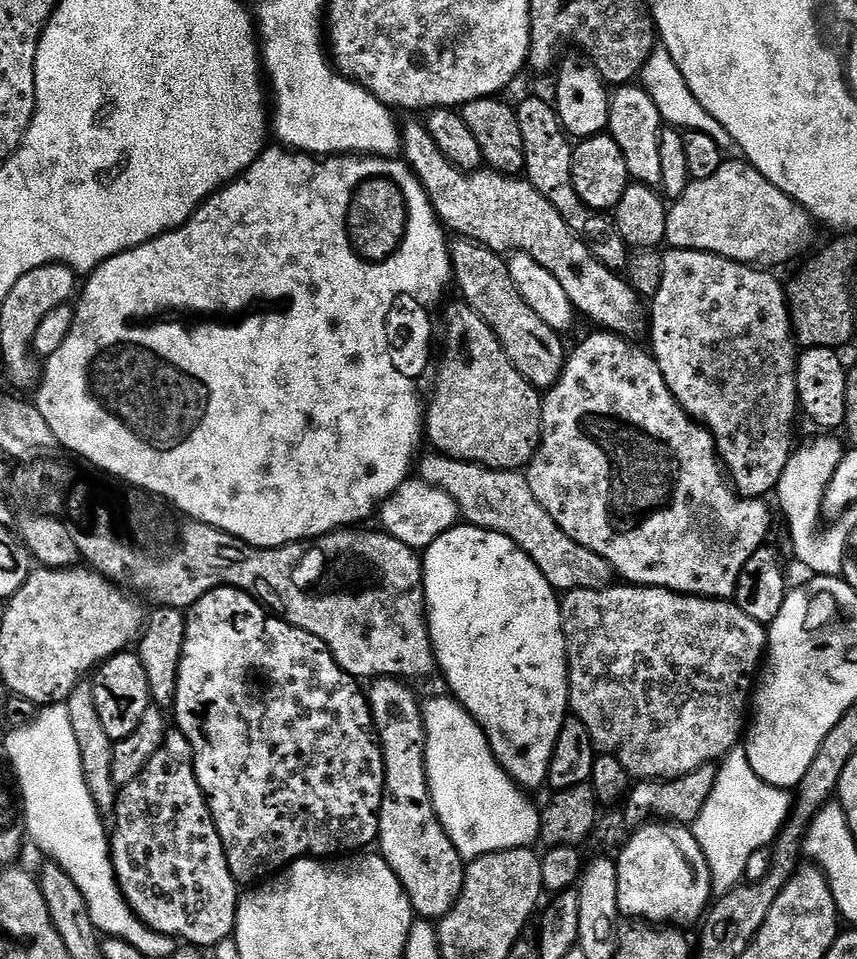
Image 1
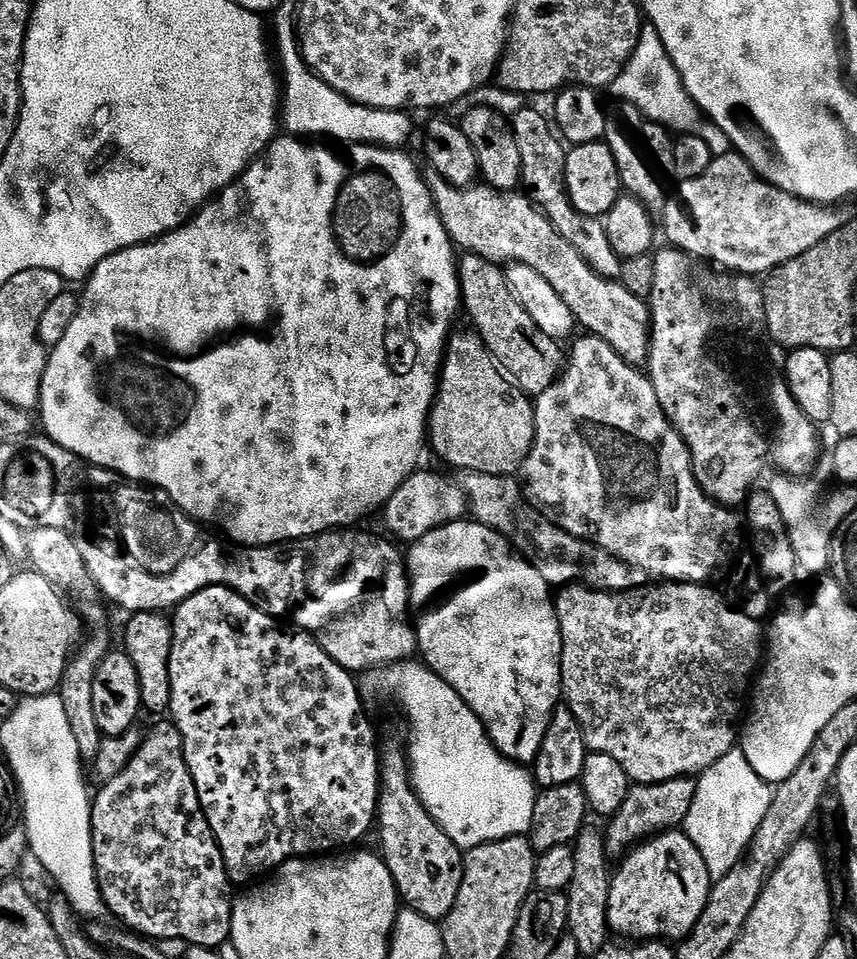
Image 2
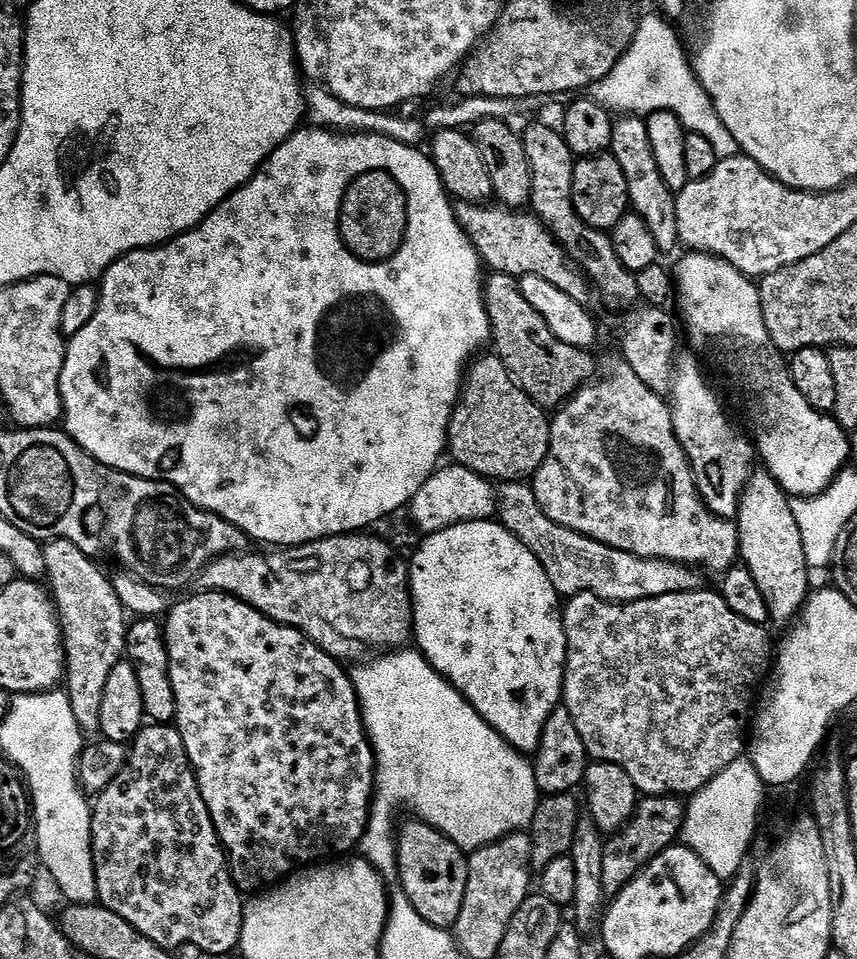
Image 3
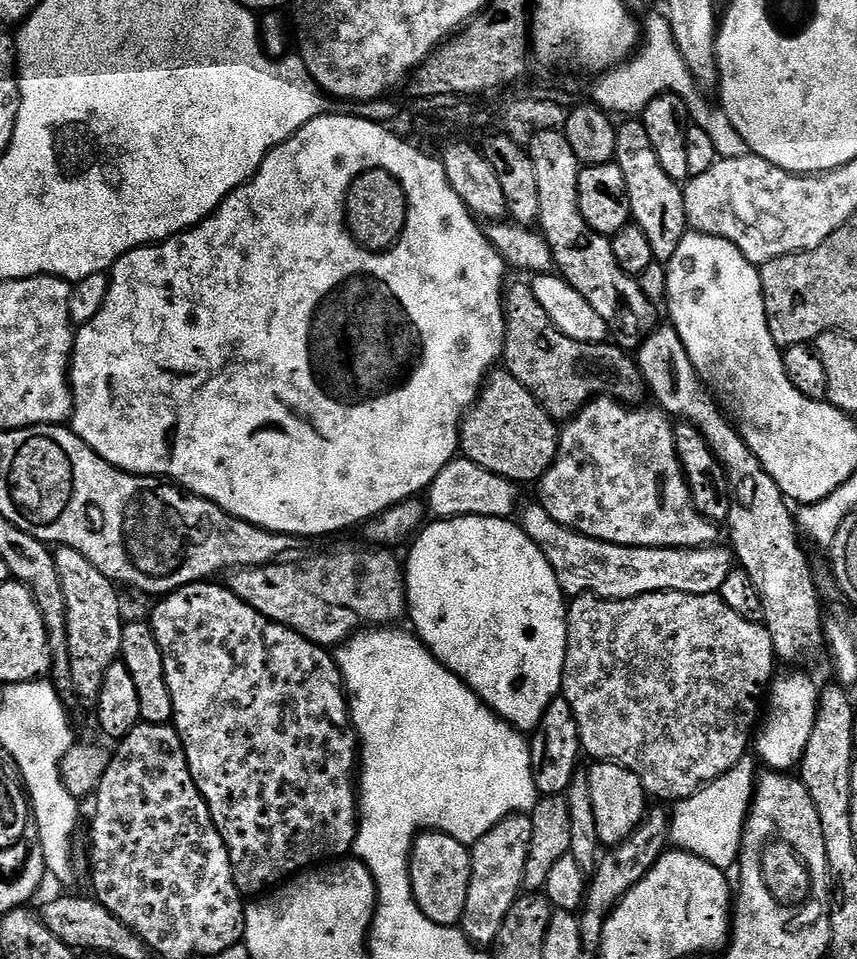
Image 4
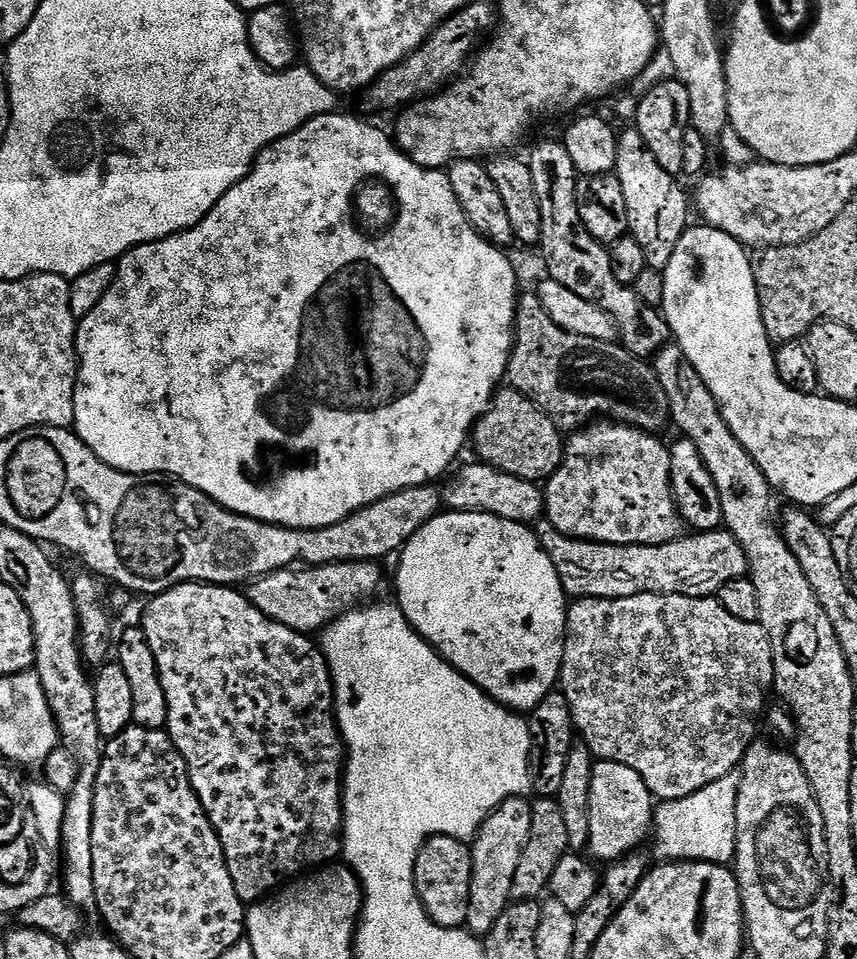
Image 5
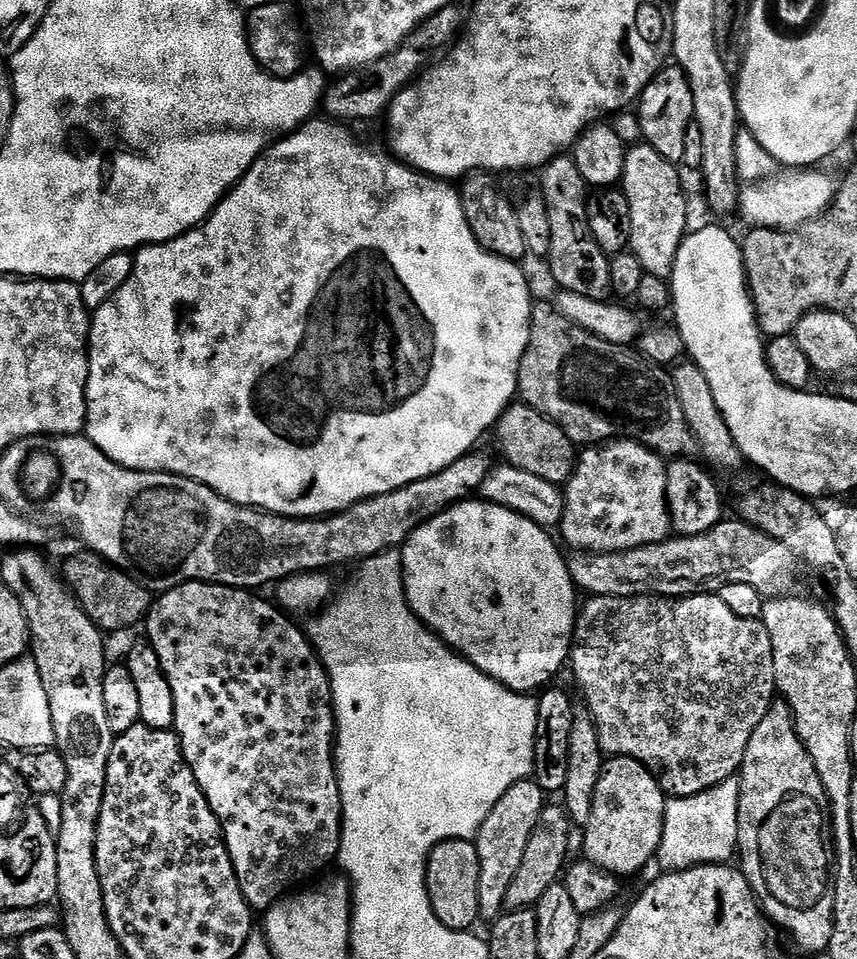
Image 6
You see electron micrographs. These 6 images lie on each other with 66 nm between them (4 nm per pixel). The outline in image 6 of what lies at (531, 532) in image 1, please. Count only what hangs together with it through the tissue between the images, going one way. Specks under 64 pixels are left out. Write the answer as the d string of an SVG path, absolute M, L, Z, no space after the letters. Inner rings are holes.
M725 519L716 524L709 532L697 536L669 538L661 544L647 544L641 548L631 548L625 552L581 552L568 560L568 569L572 575L572 583L581 593L588 592L592 596L698 596L711 593L721 585L745 583L757 589L761 594L776 594L792 580L792 571L798 565L798 557L782 542L770 538L750 524L739 519Z

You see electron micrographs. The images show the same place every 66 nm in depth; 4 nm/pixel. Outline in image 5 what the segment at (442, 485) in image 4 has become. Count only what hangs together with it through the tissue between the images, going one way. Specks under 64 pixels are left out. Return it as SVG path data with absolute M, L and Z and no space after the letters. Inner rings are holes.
M487 462L468 464L456 476L456 481L446 488L446 504L458 512L489 512L507 520L533 522L541 519L546 508L546 500L540 497L541 485L534 480L523 480L501 468L493 468Z

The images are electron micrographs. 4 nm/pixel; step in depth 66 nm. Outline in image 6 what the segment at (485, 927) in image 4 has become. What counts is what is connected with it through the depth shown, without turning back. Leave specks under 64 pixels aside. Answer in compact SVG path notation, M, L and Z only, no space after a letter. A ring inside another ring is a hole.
M535 779L519 780L514 782L514 786L510 786L510 790L506 790L506 794L502 794L502 798L498 798L494 810L490 810L486 822L482 822L482 826L477 830L474 843L480 863L478 906L481 921L491 922L505 911L506 890L522 863L526 842L530 842L530 830L534 830L544 807L546 807L546 793L539 788Z

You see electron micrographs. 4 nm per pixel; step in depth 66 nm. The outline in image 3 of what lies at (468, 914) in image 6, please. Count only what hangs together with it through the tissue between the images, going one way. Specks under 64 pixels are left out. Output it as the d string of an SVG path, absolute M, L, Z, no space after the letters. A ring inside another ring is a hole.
M408 818L405 824L401 823L396 836L396 867L398 869L399 887L406 894L406 898L414 906L426 922L445 930L455 925L458 914L462 910L462 902L466 898L466 882L468 881L468 856L465 849L460 848L451 838L431 828L419 818Z

